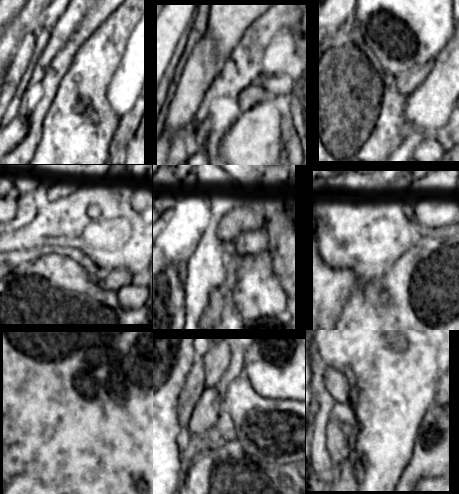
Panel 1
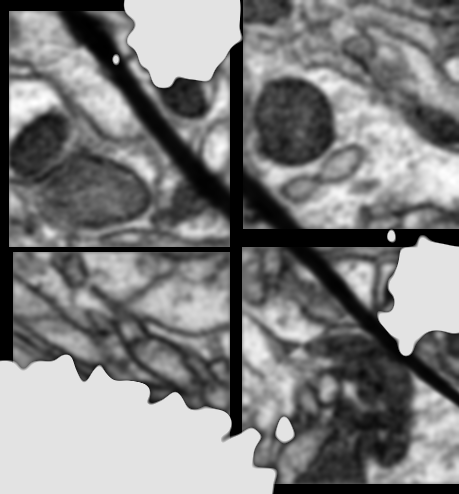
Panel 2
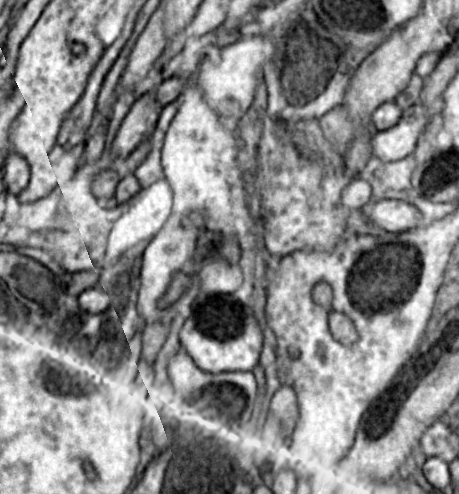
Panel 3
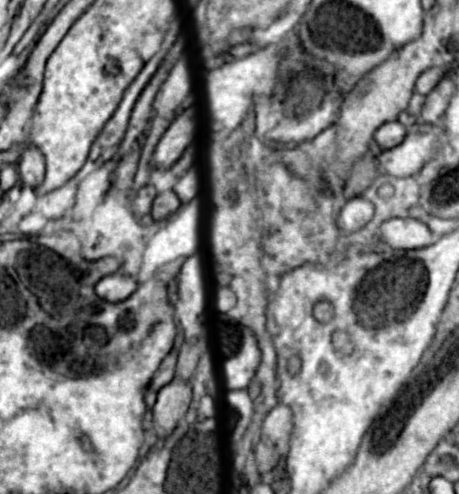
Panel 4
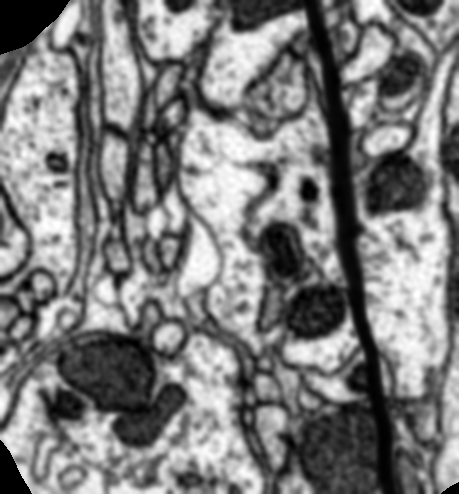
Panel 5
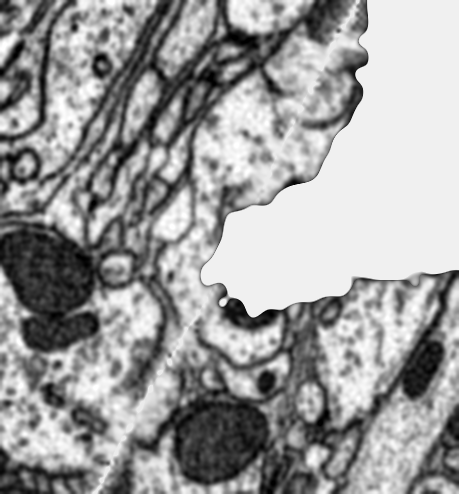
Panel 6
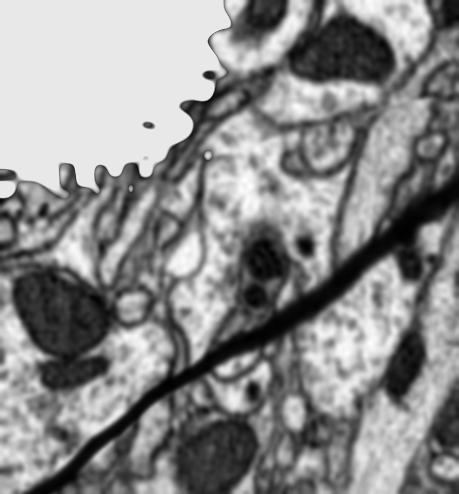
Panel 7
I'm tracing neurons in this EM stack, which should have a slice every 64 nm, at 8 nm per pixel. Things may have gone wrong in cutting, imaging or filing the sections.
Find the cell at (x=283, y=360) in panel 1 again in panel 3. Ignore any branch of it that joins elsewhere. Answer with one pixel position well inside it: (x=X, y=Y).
(x=221, y=335)

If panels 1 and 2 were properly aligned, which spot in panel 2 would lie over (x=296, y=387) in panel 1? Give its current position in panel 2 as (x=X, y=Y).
(x=363, y=282)

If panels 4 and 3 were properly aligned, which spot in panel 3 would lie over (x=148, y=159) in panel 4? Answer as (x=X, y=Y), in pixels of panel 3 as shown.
(x=111, y=145)

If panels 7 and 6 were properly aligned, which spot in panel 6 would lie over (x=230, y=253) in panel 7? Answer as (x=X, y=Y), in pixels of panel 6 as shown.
(x=218, y=217)

